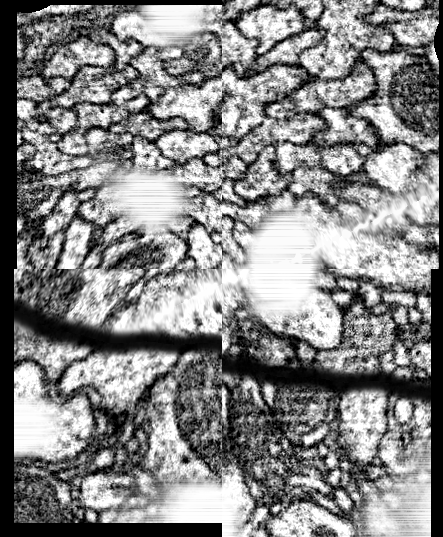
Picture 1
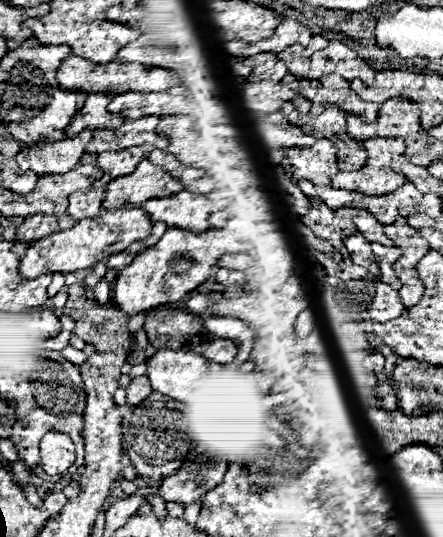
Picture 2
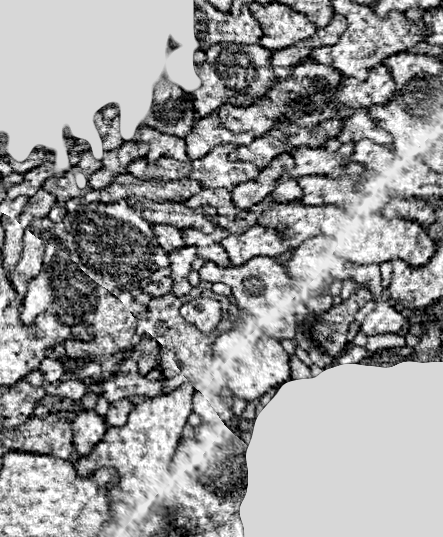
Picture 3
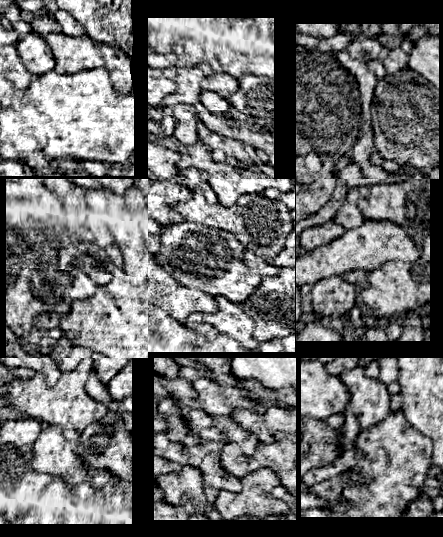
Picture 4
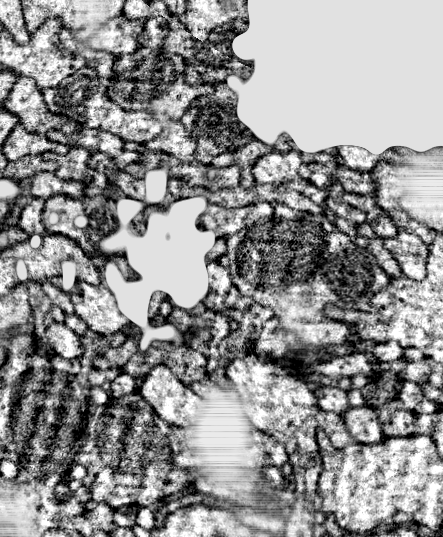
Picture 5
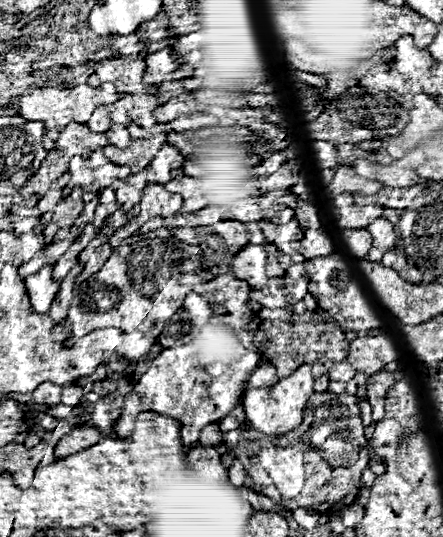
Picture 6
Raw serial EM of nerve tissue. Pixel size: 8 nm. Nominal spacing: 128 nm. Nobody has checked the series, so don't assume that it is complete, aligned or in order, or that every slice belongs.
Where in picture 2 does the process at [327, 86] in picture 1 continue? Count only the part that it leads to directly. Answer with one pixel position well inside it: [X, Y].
[114, 77]

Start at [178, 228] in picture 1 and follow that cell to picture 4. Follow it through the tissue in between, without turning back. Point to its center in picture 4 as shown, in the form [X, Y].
[221, 84]

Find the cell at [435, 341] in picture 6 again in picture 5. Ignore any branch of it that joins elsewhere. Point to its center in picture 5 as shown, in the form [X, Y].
[1, 313]

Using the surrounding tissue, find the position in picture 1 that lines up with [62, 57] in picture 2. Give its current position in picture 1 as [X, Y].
[379, 74]

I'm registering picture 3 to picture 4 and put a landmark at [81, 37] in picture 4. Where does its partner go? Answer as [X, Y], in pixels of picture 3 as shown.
[31, 429]

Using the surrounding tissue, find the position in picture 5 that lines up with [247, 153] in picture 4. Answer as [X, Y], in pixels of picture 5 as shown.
[273, 306]

